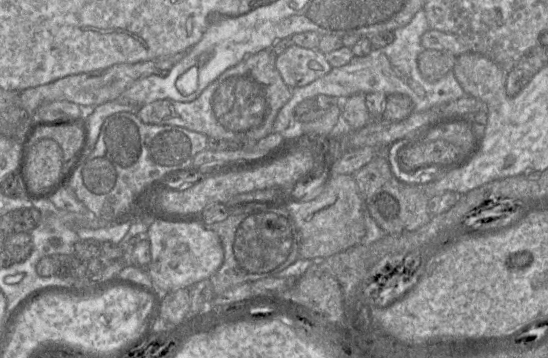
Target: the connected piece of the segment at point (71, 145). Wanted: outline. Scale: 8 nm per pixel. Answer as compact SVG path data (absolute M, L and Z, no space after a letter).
M52 122L38 126L31 137L25 137L25 146L31 146L41 139L52 139L61 147L64 168L74 166L81 158L80 153L86 142L85 125L75 122Z

